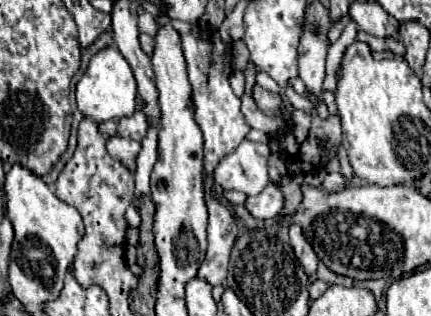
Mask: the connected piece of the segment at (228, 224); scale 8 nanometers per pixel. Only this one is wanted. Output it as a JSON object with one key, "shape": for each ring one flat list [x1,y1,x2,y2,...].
{"shape":[[207,196,207,206,209,206,209,246,207,246,207,256,199,266,197,278,209,282,211,286,223,284,227,278,227,264,229,264,229,254,235,244,237,236,237,224,239,220,233,216,229,208,219,204,213,196]]}

